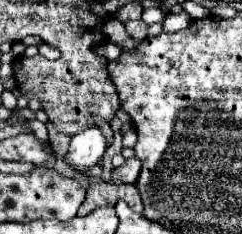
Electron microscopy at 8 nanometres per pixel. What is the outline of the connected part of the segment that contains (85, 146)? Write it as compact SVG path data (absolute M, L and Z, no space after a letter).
M88 126L86 130L72 136L68 160L76 170L92 168L106 152L106 146L108 146L108 138L104 136L104 132L98 126Z

